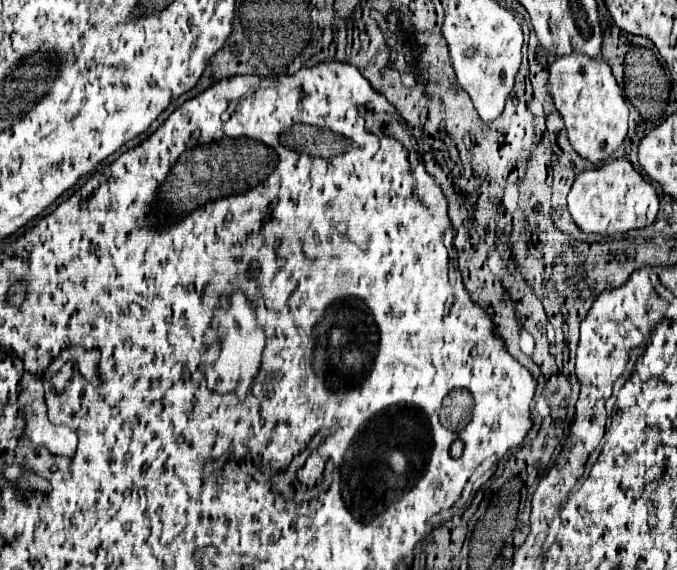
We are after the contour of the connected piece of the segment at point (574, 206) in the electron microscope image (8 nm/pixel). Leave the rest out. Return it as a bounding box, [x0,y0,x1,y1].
[568,159,660,235]

